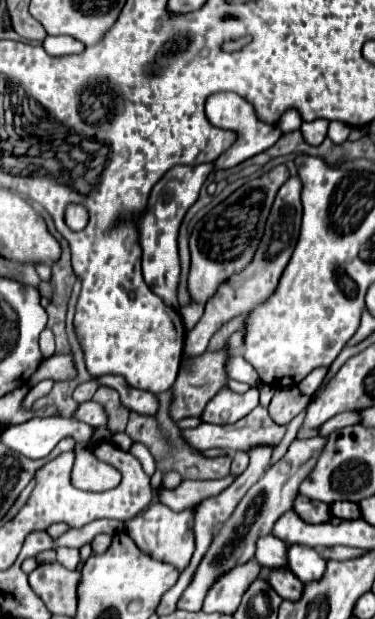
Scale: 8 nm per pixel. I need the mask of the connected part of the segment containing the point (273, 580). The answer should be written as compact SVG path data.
M275 568L275 570L267 570L261 574L261 578L267 580L267 584L271 584L271 588L285 600L299 600L301 592L303 592L303 582L299 582L299 578L295 578L295 574L291 574L291 570L287 568Z

